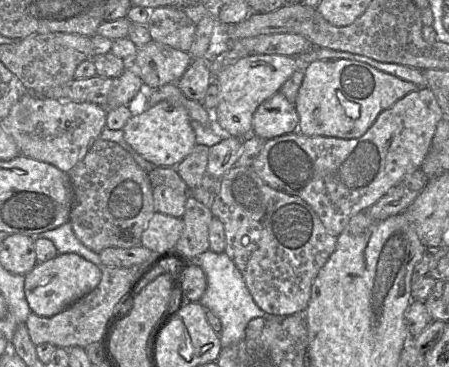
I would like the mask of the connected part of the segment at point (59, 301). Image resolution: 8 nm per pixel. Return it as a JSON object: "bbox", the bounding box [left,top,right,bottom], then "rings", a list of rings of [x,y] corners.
{"bbox":[24,253,101,317],"rings":[[[66,253],[38,263],[25,275],[24,293],[31,312],[40,317],[52,317],[64,311],[94,290],[101,281],[101,270],[83,257]]]}

